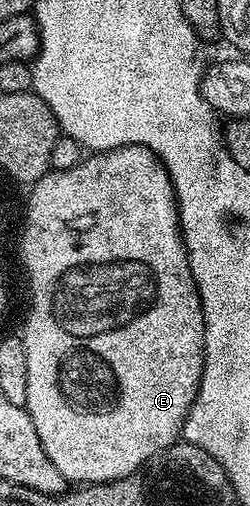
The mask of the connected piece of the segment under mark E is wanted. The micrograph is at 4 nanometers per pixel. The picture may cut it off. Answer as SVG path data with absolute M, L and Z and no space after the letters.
M117 147L114 151L90 154L88 157L82 158L81 163L71 169L50 170L42 179L32 184L30 191L33 192L29 195L29 212L25 215L25 236L21 239L21 255L25 258L25 271L29 274L29 291L33 294L33 304L29 307L29 316L25 319L25 331L23 330L25 352L27 353L27 401L24 408L31 417L31 425L35 427L35 433L39 435L39 441L45 450L46 457L51 461L51 465L55 465L55 469L59 469L59 473L66 481L73 485L112 483L115 479L122 479L133 471L139 470L154 455L161 454L166 447L171 447L178 442L181 427L185 423L187 413L201 384L201 373L205 360L205 322L203 321L201 298L197 292L197 283L189 268L189 254L186 253L185 243L181 239L181 225L177 218L177 196L173 193L173 186L161 160L145 147Z

